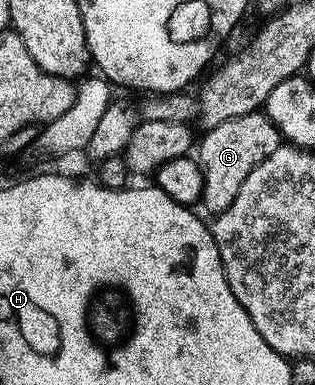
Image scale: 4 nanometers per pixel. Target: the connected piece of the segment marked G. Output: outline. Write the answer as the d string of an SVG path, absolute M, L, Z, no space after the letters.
M261 111L239 115L239 119L227 120L226 123L221 123L208 130L204 136L205 138L202 141L200 138L199 141L199 149L201 145L199 168L205 184L201 192L200 204L205 205L209 215L216 215L227 211L227 207L231 207L231 203L235 203L235 195L239 195L239 187L243 187L243 179L247 179L247 175L251 175L251 171L255 171L255 167L259 167L259 163L263 163L263 159L267 159L267 155L271 155L271 151L275 151L283 144L283 138L280 131L271 123L271 119Z

